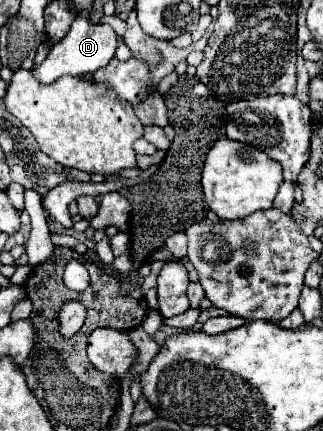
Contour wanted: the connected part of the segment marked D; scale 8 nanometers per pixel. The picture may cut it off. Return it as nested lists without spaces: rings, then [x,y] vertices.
[[[76,17],[68,35],[50,49],[44,63],[36,65],[32,69],[32,73],[40,83],[46,85],[46,83],[54,83],[62,75],[92,73],[92,71],[104,67],[114,57],[114,53],[116,53],[116,33],[110,25],[94,25],[84,17]]]

